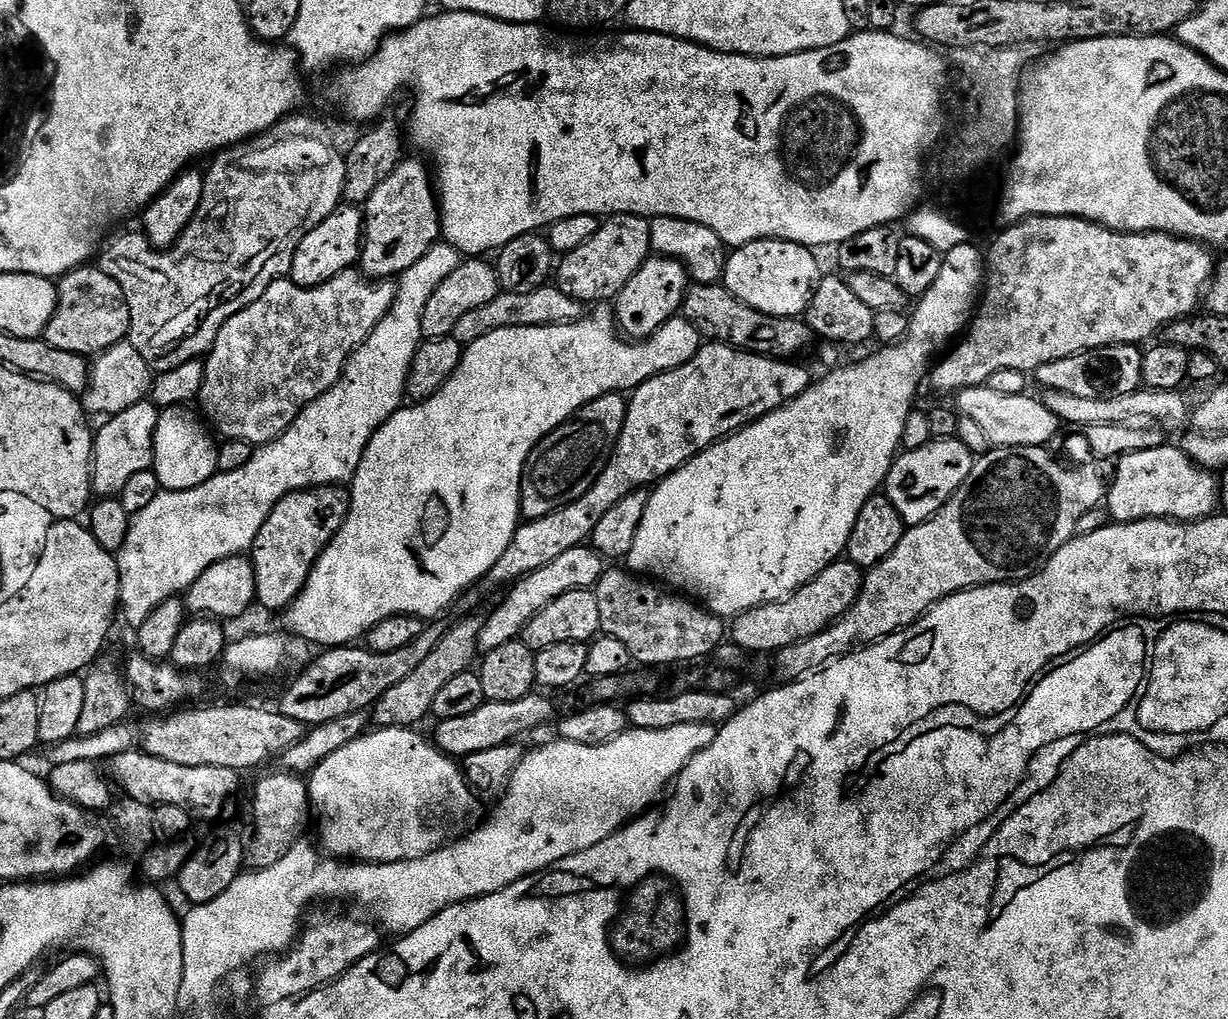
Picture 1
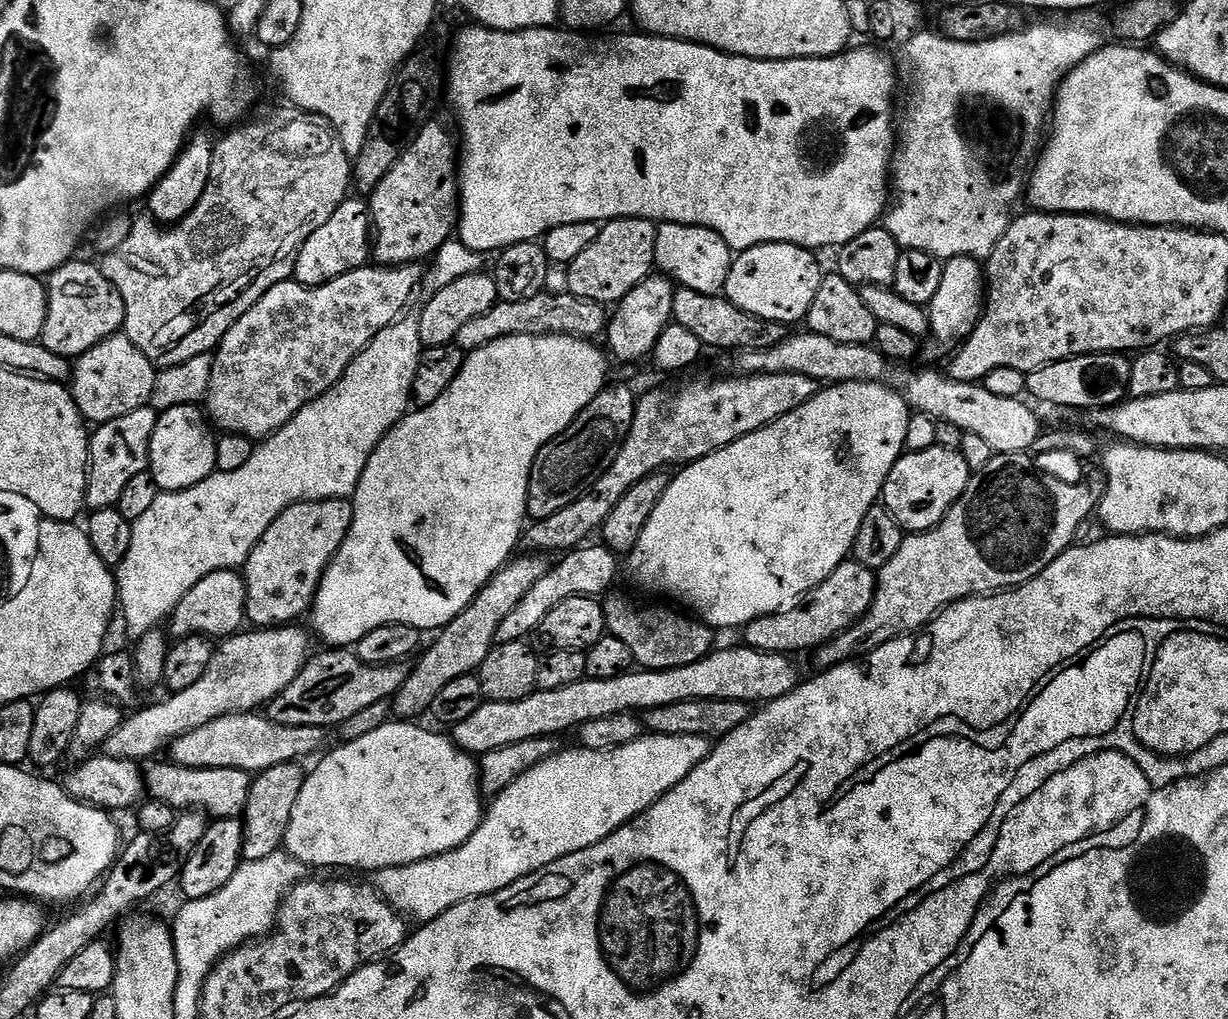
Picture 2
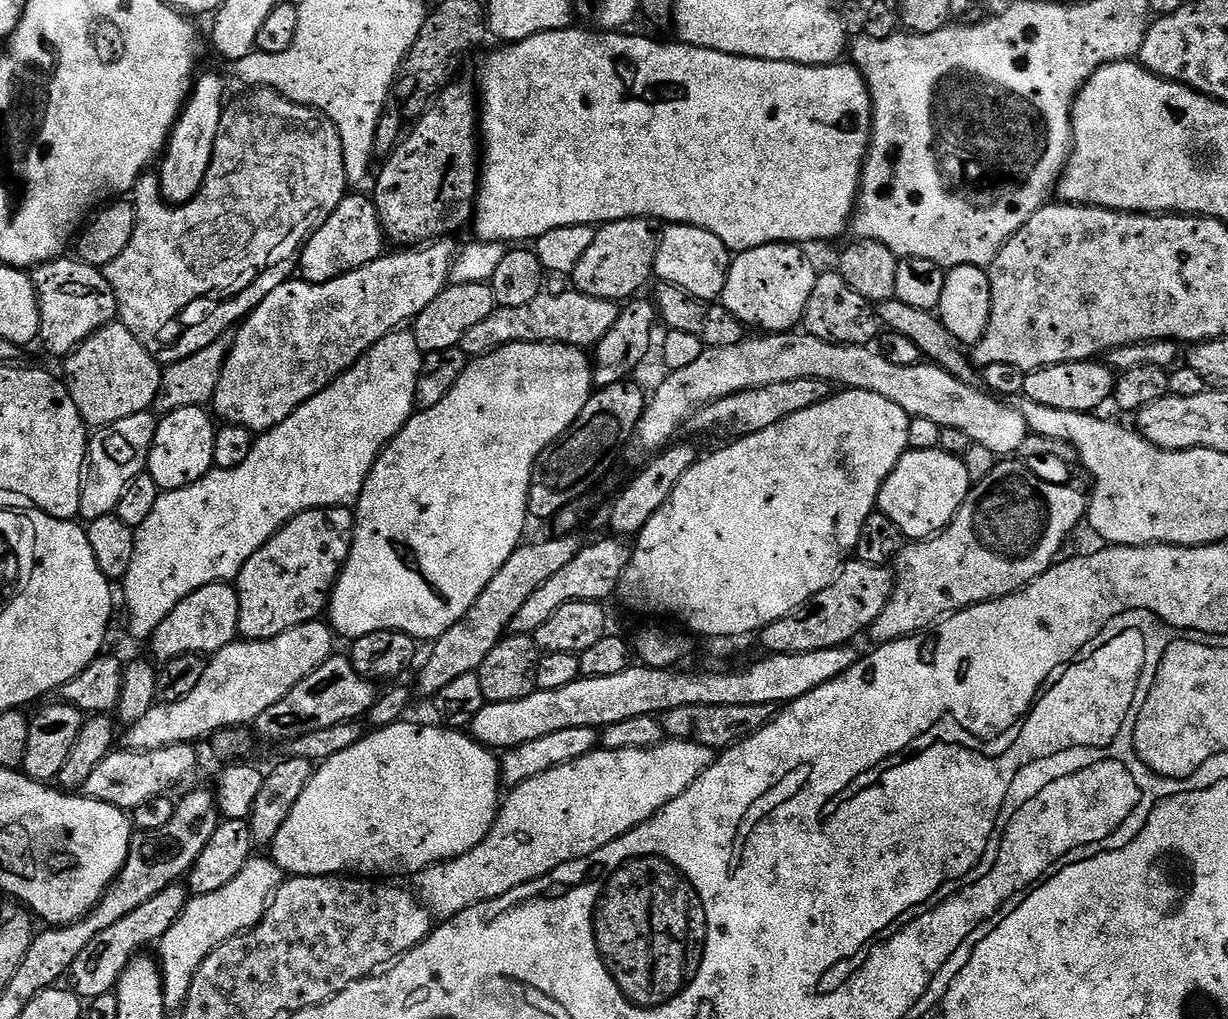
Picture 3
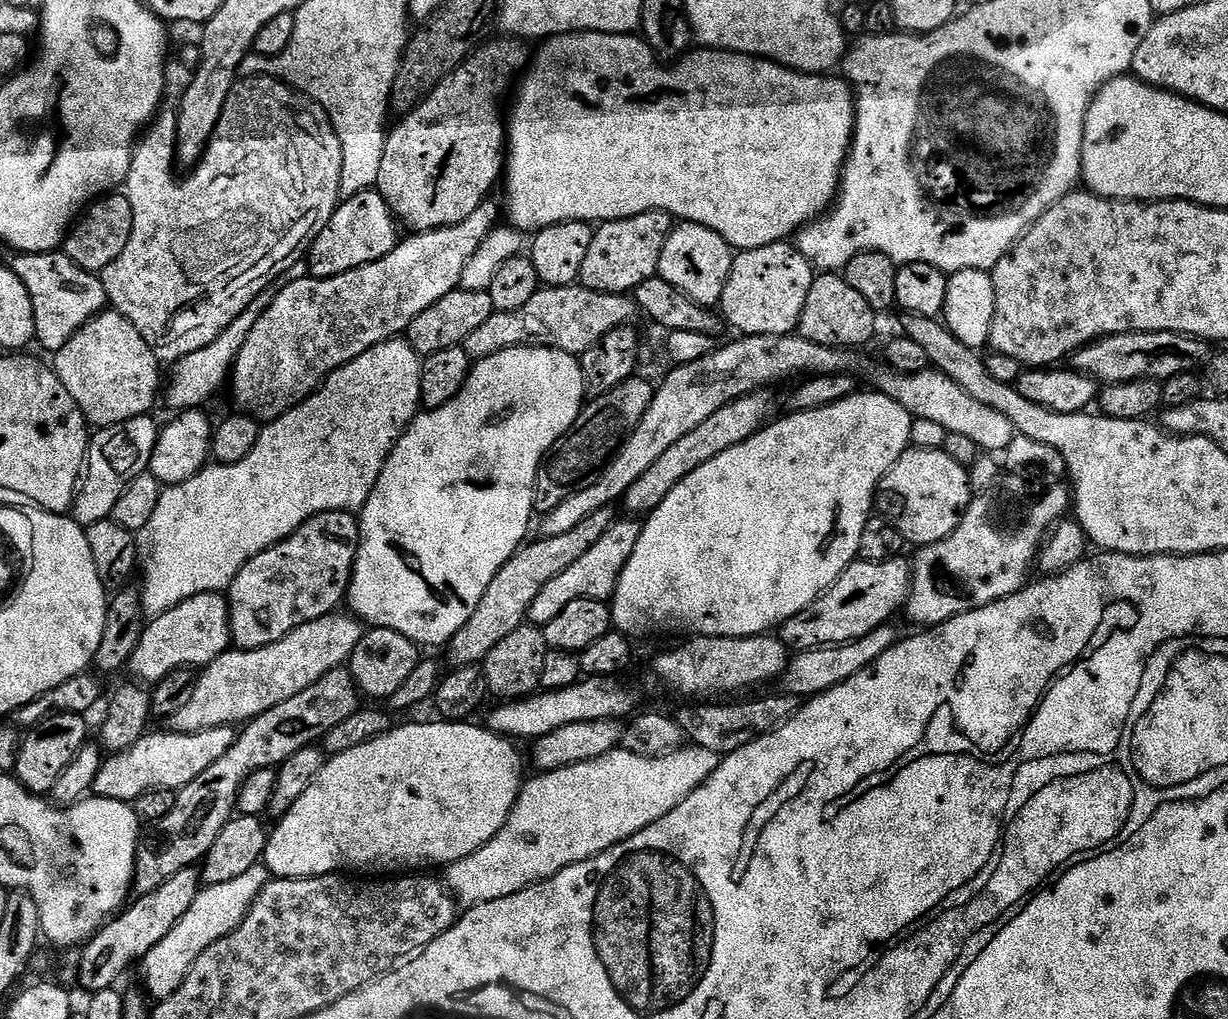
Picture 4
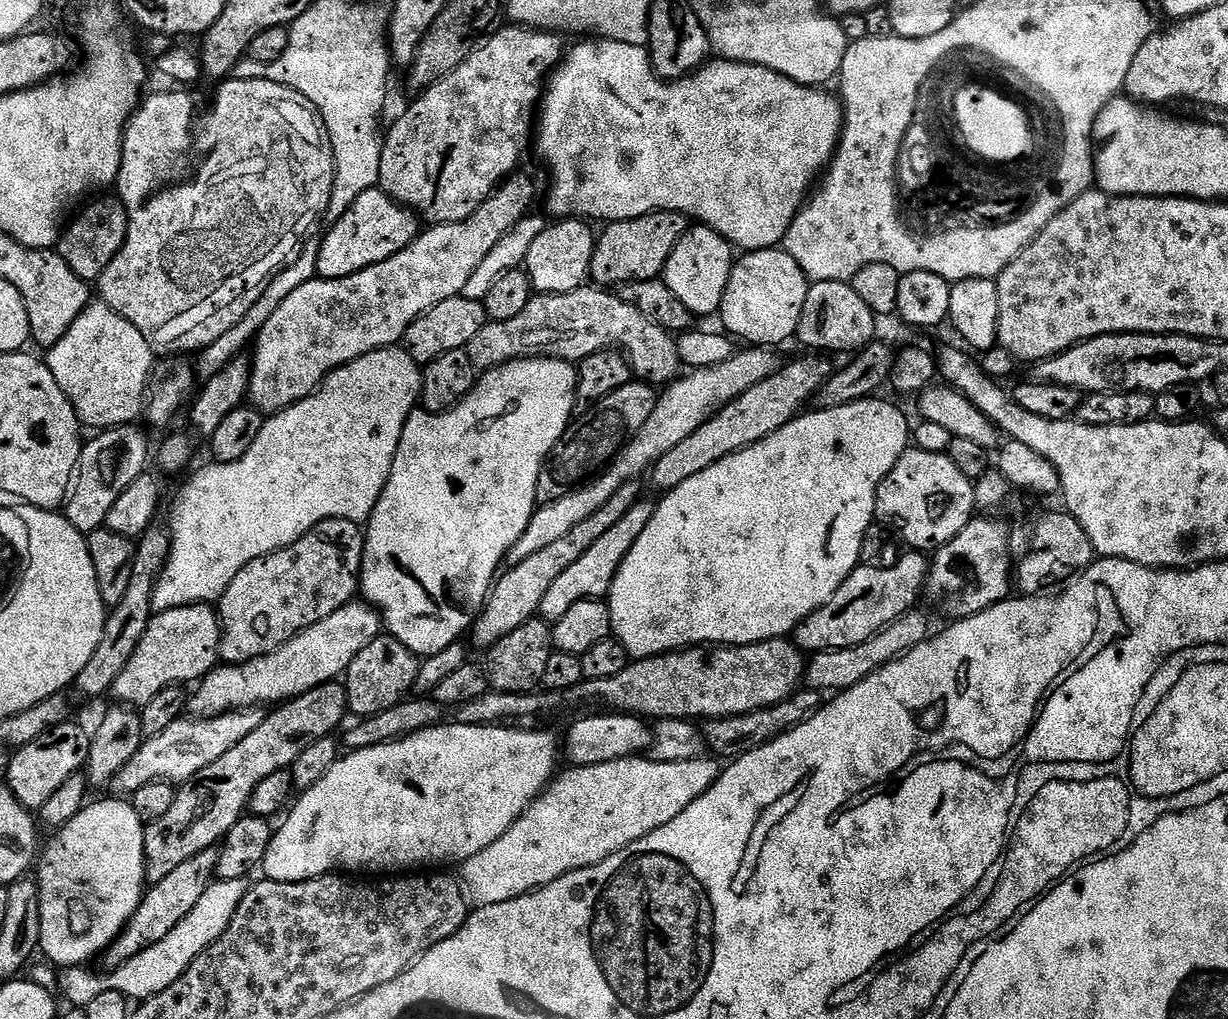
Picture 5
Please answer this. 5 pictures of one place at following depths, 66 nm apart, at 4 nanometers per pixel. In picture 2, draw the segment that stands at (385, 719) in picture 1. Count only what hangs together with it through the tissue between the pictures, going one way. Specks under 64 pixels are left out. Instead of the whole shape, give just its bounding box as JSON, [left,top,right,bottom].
[390,554,550,718]

